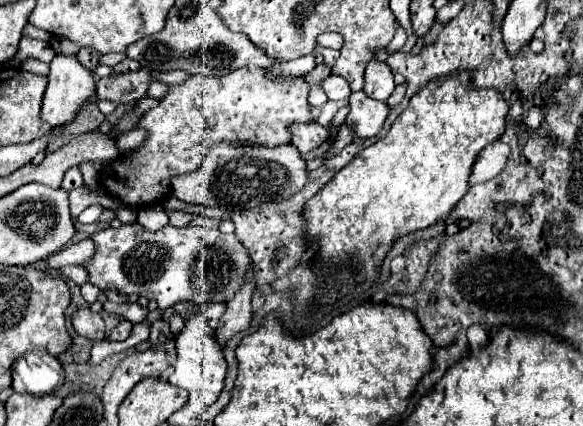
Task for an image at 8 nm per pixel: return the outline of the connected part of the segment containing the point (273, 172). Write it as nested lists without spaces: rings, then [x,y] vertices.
[[[214,144],[214,148],[208,150],[202,166],[196,172],[190,172],[186,176],[174,176],[172,194],[176,194],[176,198],[184,202],[196,202],[210,208],[226,206],[228,210],[244,210],[244,208],[254,208],[262,202],[270,202],[272,198],[278,196],[288,198],[296,194],[306,182],[308,182],[306,162],[292,144],[280,144],[278,148],[266,148],[256,144]]]

